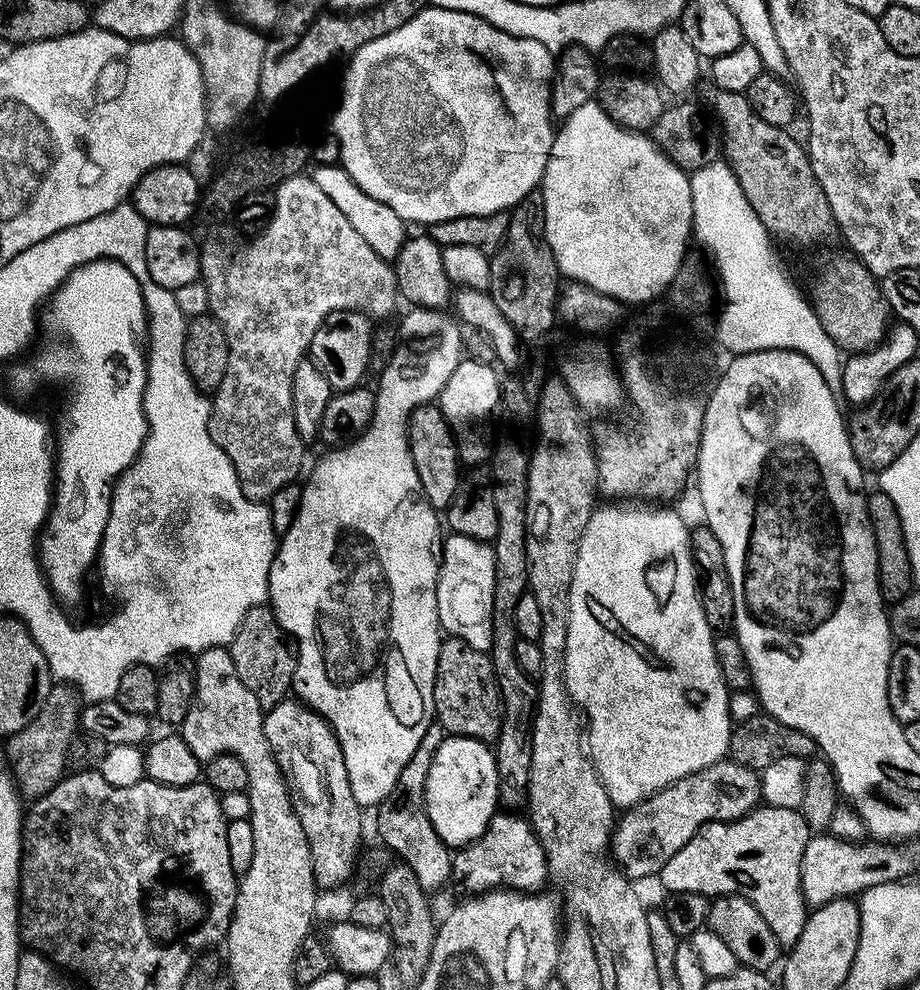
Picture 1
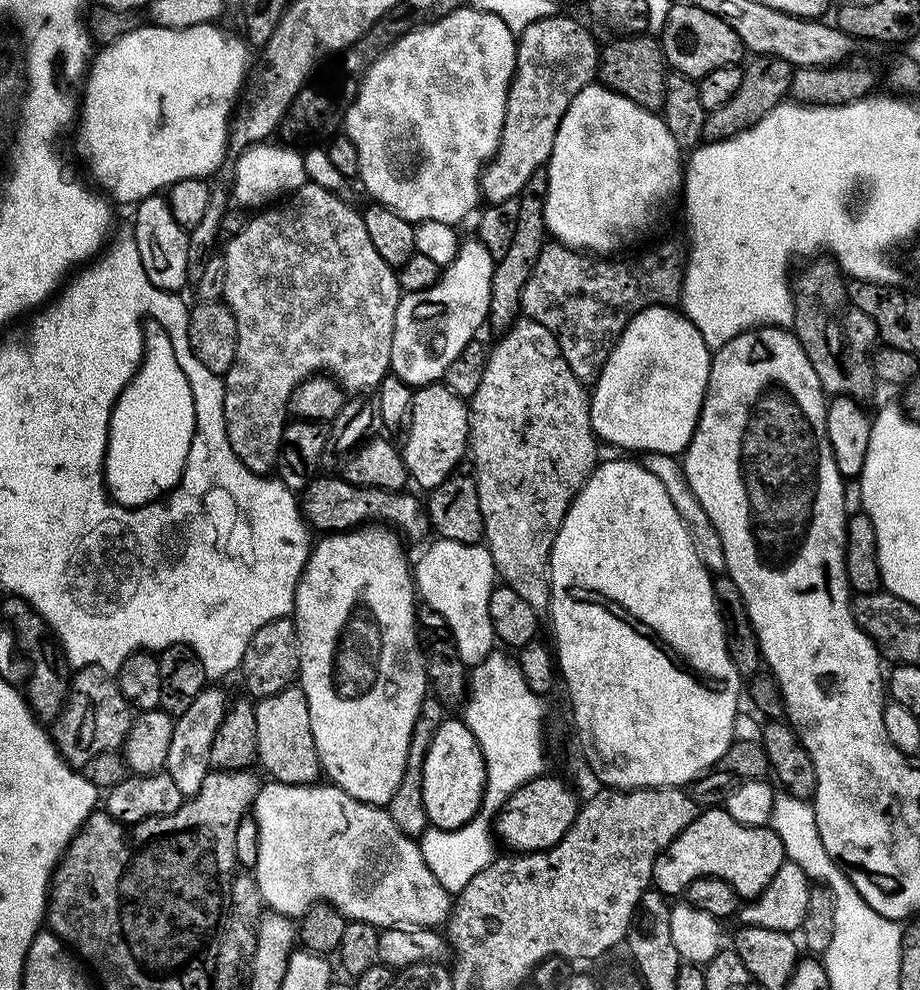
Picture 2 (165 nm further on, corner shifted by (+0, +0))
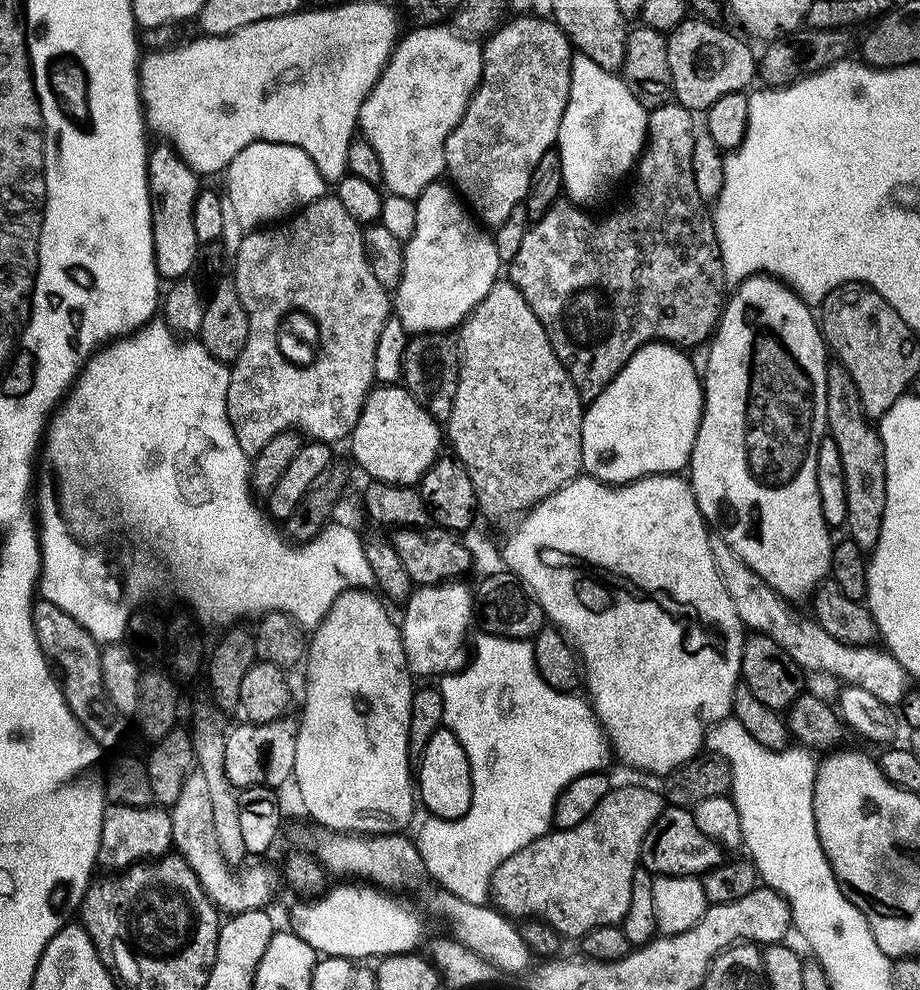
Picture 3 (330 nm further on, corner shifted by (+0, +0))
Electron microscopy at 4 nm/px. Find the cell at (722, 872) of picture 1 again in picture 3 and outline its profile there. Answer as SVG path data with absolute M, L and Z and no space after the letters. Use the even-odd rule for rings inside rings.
M675 806L665 807L660 816L650 826L640 851L641 865L653 877L696 876L717 868L722 863L721 845L711 840L696 824L696 817L689 809Z

